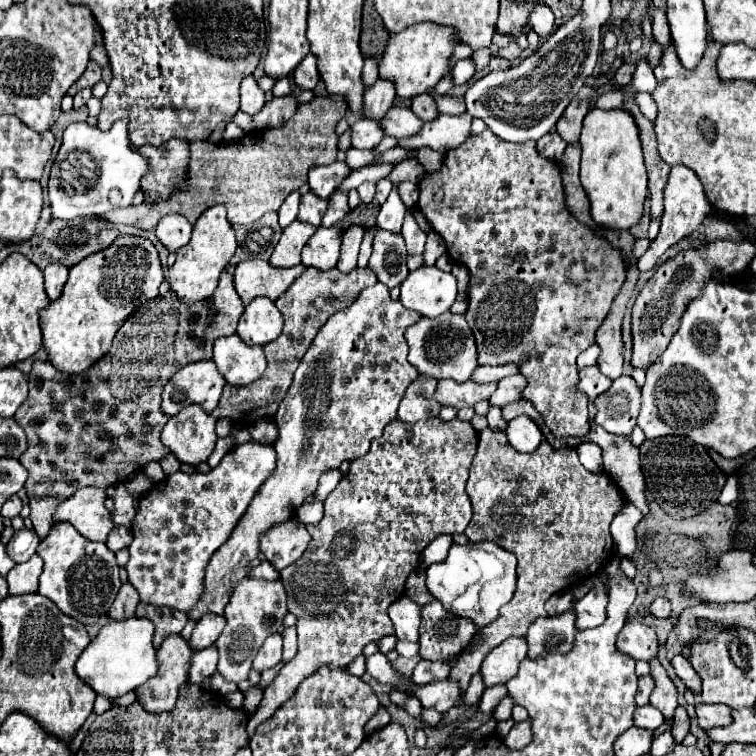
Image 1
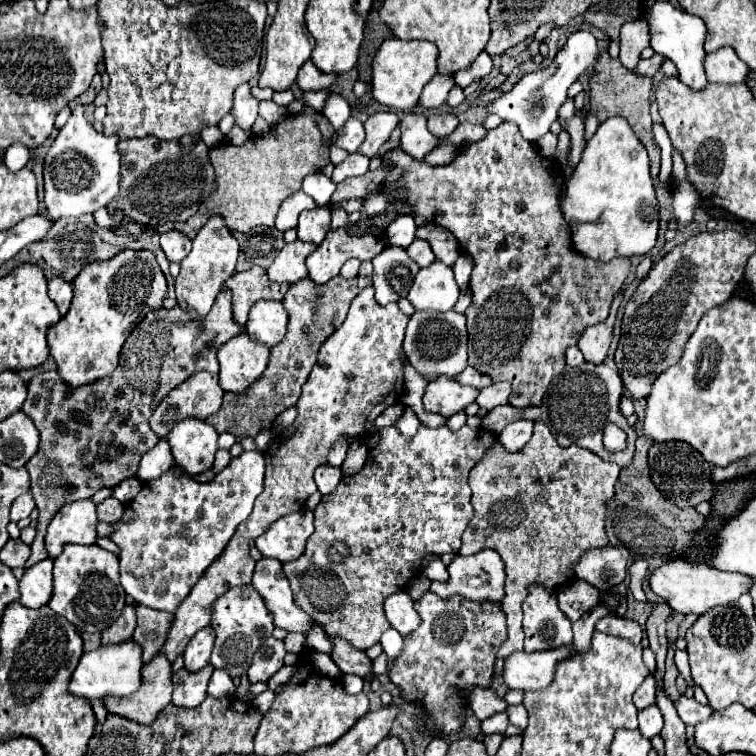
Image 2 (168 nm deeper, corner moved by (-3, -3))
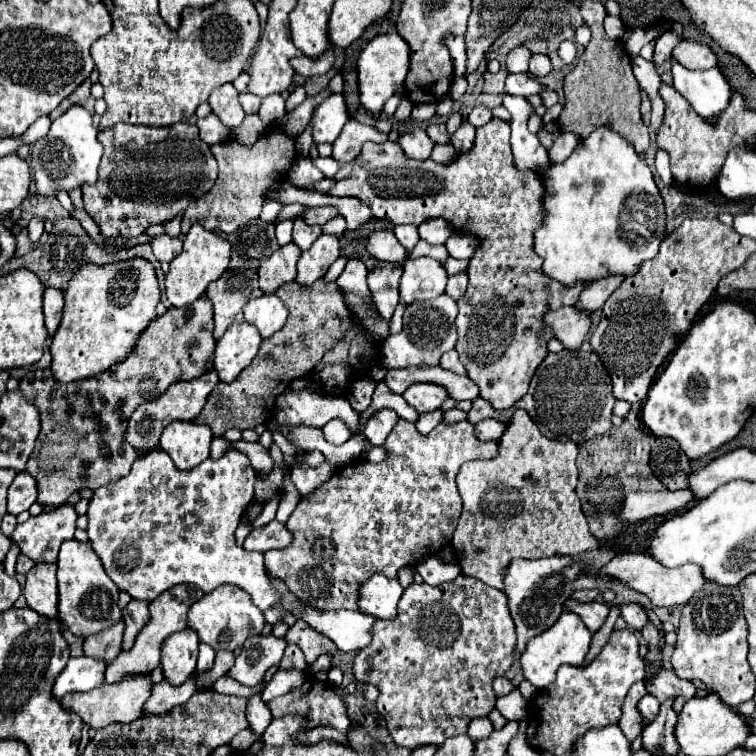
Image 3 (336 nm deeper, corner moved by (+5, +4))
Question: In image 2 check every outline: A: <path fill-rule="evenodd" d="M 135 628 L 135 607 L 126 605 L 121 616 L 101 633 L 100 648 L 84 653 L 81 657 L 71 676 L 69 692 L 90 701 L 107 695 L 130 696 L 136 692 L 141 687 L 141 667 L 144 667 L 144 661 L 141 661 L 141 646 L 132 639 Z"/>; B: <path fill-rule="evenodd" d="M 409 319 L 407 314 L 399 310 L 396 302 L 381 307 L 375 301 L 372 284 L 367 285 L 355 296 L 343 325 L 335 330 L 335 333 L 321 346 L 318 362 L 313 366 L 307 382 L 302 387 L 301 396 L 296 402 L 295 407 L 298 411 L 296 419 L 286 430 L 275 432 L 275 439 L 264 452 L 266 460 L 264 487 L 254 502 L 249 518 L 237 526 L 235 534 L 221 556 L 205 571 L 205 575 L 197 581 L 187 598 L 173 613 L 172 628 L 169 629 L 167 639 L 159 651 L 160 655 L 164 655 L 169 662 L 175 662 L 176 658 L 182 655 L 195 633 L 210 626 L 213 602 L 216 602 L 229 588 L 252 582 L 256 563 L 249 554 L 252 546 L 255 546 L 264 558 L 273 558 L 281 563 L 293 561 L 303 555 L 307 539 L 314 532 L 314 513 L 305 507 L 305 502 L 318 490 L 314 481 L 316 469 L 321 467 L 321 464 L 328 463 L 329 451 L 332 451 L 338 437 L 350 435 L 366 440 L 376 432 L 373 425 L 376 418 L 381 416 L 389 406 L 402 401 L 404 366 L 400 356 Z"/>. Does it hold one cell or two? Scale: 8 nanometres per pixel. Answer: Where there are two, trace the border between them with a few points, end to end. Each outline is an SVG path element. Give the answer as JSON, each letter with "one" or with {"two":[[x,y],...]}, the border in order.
{"A":{"two":[[131,639],[121,643],[101,646]]},"B":{"two":[[304,507],[276,519],[253,542],[253,545]]}}

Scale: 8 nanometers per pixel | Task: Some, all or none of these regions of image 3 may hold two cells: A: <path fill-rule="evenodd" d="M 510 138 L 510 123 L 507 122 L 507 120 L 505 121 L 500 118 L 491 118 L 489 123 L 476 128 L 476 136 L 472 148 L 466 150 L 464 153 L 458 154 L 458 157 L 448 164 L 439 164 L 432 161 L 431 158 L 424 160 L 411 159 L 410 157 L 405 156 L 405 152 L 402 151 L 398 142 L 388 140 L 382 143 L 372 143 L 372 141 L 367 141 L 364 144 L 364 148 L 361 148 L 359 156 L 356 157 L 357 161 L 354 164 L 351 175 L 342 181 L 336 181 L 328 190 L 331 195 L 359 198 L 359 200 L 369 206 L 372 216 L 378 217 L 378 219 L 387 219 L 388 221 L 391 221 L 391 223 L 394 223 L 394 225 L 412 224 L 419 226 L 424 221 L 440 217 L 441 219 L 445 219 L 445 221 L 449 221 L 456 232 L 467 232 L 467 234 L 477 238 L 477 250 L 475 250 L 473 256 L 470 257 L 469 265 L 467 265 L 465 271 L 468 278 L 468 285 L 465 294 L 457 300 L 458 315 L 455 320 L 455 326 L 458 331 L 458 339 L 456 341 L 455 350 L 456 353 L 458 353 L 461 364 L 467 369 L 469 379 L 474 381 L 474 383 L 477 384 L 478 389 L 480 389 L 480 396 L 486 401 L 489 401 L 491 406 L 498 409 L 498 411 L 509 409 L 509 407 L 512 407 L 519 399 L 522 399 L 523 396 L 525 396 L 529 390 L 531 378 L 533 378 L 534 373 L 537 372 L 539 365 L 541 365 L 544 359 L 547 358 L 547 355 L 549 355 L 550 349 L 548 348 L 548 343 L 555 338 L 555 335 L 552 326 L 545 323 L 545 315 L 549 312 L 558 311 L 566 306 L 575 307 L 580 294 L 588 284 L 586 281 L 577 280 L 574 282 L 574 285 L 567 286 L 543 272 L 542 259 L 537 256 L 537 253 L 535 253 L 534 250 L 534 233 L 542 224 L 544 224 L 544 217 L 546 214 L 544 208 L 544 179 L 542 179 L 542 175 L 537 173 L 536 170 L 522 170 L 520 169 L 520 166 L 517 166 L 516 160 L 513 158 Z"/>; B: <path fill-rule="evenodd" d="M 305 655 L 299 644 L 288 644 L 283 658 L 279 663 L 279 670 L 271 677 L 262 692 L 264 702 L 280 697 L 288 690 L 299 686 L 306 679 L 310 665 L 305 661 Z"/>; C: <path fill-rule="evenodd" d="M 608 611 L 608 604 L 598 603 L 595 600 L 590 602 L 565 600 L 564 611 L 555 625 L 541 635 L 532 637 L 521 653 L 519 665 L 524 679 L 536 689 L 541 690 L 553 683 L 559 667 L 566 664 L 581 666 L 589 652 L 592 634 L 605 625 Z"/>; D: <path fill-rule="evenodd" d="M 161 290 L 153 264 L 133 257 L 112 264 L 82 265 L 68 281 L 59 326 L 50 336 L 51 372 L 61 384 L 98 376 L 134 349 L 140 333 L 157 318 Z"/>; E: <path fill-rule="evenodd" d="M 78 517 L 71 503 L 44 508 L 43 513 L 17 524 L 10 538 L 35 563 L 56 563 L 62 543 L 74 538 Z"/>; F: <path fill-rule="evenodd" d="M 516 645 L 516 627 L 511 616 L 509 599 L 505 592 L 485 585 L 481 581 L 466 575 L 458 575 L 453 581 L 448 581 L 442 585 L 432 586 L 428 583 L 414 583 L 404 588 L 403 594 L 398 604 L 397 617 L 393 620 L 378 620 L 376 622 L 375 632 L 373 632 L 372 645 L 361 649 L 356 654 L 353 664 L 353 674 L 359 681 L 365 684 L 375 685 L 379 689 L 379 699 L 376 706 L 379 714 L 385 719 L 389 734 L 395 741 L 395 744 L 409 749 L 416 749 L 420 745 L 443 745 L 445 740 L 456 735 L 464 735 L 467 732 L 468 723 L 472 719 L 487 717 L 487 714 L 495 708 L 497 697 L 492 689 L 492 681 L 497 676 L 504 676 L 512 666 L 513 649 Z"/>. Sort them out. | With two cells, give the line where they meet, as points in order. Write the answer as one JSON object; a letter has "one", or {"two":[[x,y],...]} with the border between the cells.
{"A":"one","B":{"two":[[279,670],[296,668],[307,673]]},"C":{"two":[[564,610],[572,610],[591,634]]},"D":"one","E":"one","F":"one"}

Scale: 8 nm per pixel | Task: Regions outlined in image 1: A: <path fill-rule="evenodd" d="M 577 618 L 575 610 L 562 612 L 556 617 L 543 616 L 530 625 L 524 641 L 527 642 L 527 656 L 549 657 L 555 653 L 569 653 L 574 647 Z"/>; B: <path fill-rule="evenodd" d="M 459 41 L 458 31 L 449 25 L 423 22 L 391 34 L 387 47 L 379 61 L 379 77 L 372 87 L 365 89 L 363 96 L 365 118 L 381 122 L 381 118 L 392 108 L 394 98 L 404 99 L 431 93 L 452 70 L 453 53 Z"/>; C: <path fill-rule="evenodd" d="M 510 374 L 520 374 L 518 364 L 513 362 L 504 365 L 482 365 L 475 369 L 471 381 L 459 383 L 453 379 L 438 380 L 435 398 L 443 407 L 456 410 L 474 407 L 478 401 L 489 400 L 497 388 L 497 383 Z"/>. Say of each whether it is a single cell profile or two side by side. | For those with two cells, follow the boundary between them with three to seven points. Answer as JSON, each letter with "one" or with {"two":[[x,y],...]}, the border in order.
{"A":"one","B":{"two":[[379,77],[389,79],[394,84],[394,92],[397,95]]},"C":{"two":[[471,380],[481,383],[493,381],[496,383]]}}

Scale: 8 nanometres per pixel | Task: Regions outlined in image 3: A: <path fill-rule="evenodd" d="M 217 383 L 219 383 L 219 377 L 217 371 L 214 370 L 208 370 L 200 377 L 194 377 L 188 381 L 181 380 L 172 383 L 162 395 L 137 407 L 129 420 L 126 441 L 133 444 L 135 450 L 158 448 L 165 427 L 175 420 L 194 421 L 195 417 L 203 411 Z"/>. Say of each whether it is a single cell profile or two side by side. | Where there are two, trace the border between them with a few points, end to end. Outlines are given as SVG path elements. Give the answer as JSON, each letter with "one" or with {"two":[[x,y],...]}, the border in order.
{"A":"one"}

